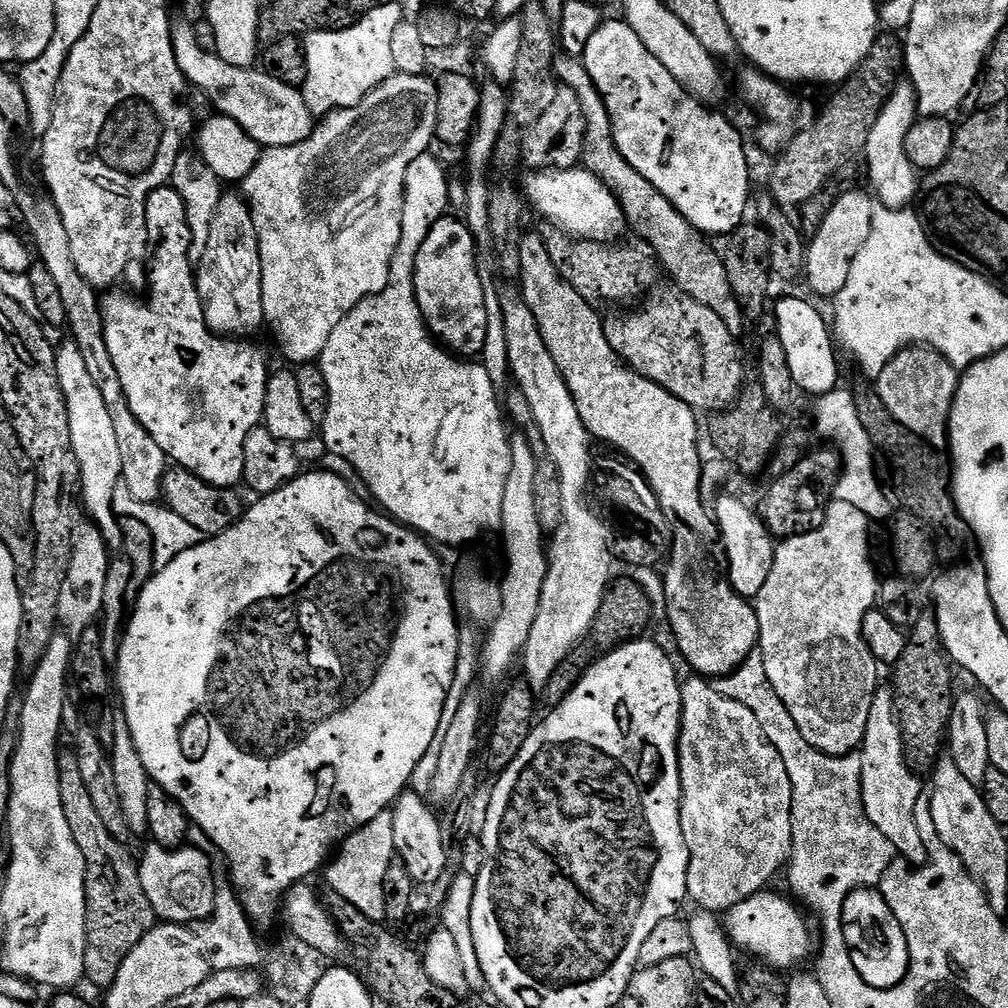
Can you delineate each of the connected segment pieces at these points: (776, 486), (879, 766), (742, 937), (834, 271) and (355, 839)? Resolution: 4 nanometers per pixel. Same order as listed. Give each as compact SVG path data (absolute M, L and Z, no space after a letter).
M820 446L817 452L814 450L805 454L801 461L793 469L782 474L781 477L773 479L764 496L764 501L758 507L758 515L768 525L769 533L776 538L787 538L789 536L801 536L804 532L812 532L828 517L828 505L833 499L836 491L836 483L840 481L842 471L842 457L835 447Z
M877 687L876 695L872 697L864 743L860 745L858 755L862 758L860 789L864 812L870 822L874 822L874 826L886 834L897 857L913 866L923 864L928 855L922 834L918 834L918 826L914 822L914 806L918 806L918 798L922 795L921 777L912 771L904 756L904 736L900 732L896 698L891 687Z
M757 894L746 898L738 906L731 908L726 914L726 931L728 939L741 953L749 952L777 970L785 970L795 963L802 963L812 948L812 936L808 933L808 924L804 916L795 908L791 899L783 900L780 896Z
M841 191L824 221L815 229L816 237L807 245L806 279L820 296L835 298L840 293L842 286L846 286L846 278L850 278L850 266L854 258L862 250L866 238L870 238L874 200L865 192Z
M391 811L378 814L378 818L374 818L370 823L363 824L361 828L356 829L339 845L335 856L326 868L326 873L328 872L327 887L333 892L342 894L344 904L348 906L353 904L362 915L369 919L368 921L383 921L386 918L386 870L391 867L396 856L394 822Z

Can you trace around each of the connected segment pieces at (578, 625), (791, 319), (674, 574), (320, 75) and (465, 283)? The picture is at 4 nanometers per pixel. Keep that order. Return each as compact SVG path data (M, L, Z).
M516 290L505 291L500 300L505 314L504 328L511 377L530 405L547 459L556 466L560 478L558 495L562 498L564 511L558 524L560 529L553 536L551 533L546 544L548 573L542 586L538 618L534 618L530 638L522 653L523 679L532 685L533 692L540 694L546 682L550 682L550 674L558 670L562 658L572 653L573 648L587 637L614 576L614 552L608 549L609 525L604 525L584 502L584 492L590 478L590 437L569 387L542 340L541 331L532 332L534 314L524 305L521 293Z
M788 296L785 300L778 301L774 332L780 337L786 350L790 374L801 393L809 392L812 398L819 398L837 387L839 380L836 379L840 376L840 368L836 365L837 349L834 347L834 336L830 331L829 321L828 324L824 321L823 314L810 301L799 300L796 296Z
M708 552L708 560L700 560L700 564L696 564L696 568L700 568L700 572L692 572L692 576L688 576L688 572L680 572L680 560L667 561L668 569L664 572L664 608L668 611L668 622L672 626L672 636L676 639L676 648L684 655L684 660L693 668L695 675L700 678L719 678L729 676L737 668L742 666L742 662L746 662L746 658L751 652L757 651L760 642L760 631L758 630L758 618L756 617L756 609L745 597L738 595L734 590L732 581L726 575L726 564L723 559L718 558L718 552Z
M382 2L355 24L331 32L309 32L303 41L308 73L302 85L304 101L313 117L323 118L337 108L352 108L372 88L386 82L397 71L390 38L406 14L396 4Z
M445 218L426 234L414 270L414 290L420 315L431 335L460 358L481 355L486 342L486 302L477 268L478 245L463 219Z

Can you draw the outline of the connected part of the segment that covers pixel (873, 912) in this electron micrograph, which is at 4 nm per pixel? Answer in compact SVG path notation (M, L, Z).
M875 887L850 893L844 899L842 922L844 941L852 951L853 970L875 988L893 988L902 983L906 971L904 935L883 894Z

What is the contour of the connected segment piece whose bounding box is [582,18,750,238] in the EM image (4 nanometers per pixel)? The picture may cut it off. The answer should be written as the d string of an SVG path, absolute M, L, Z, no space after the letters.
M605 19L599 30L586 42L583 57L584 65L594 86L604 99L604 105L610 116L614 130L614 142L622 150L622 158L654 186L686 218L697 232L705 237L727 237L728 233L745 223L744 211L749 211L750 183L747 164L742 150L742 138L738 130L728 120L727 115L720 116L711 107L705 106L691 96L686 89L642 46L642 38L630 30L623 19Z

